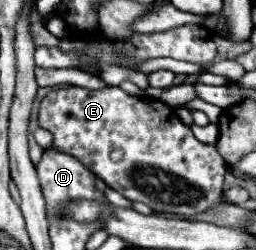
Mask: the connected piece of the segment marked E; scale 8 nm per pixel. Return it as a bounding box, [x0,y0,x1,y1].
[37,85,227,215]

